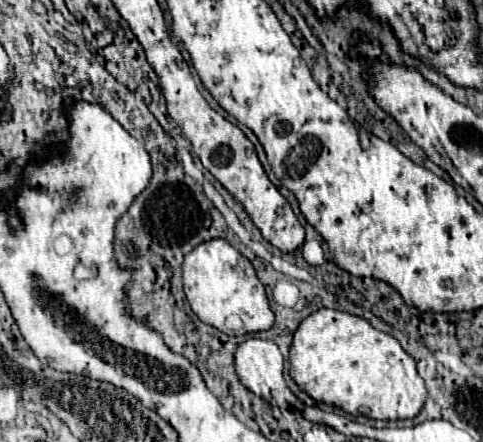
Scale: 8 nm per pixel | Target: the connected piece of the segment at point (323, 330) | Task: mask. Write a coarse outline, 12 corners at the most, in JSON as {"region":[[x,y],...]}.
{"region":[[302,320],[290,376],[316,402],[380,420],[428,396],[414,358],[368,320]]}

